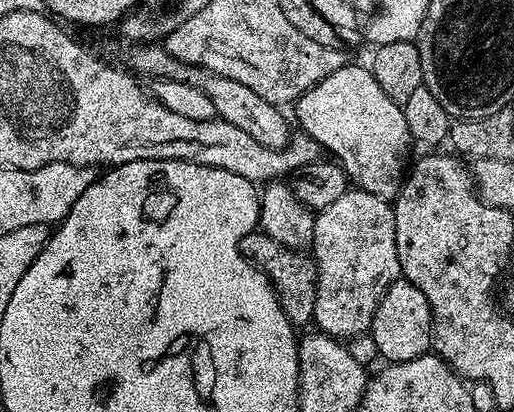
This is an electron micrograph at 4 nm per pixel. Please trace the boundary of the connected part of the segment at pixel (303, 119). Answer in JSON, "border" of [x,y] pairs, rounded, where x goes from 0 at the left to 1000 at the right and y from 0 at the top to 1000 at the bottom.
{"border":[[[673,158],[652,177],[628,187],[628,197],[621,197],[605,216],[597,216],[597,226],[578,238],[574,267],[578,267],[578,299],[586,306],[580,311],[591,325],[603,328],[638,374],[640,367],[648,374],[642,379],[663,398],[689,456],[730,468],[739,483],[759,488],[770,483],[772,461],[780,456],[784,442],[788,383],[796,376],[804,335],[792,313],[792,284],[782,252],[753,235],[753,226],[737,216],[737,197],[730,197],[726,175],[716,160]]]}

